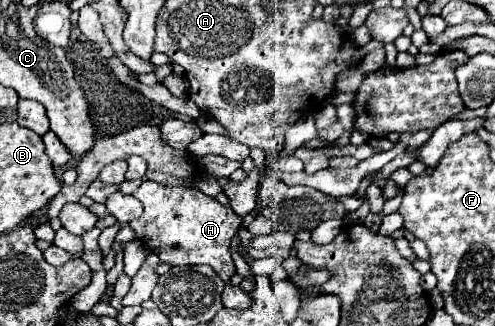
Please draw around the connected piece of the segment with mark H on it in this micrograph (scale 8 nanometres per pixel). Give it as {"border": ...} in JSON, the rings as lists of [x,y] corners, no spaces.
{"border":[[[145,180],[133,196],[143,204],[143,214],[141,218],[129,222],[129,226],[135,236],[161,258],[161,262],[171,266],[209,264],[223,278],[223,282],[229,282],[235,274],[231,238],[237,234],[241,224],[241,218],[229,206],[221,206],[215,198],[197,188],[161,186],[151,180]]]}

